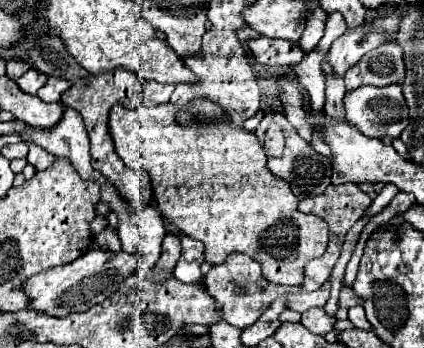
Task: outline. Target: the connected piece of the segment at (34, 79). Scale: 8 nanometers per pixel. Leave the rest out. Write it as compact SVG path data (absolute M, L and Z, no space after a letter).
M30 68L28 72L24 72L20 78L18 78L18 86L28 92L28 94L36 94L40 86L44 86L44 82L48 80L46 74L40 74L40 70L36 68Z

